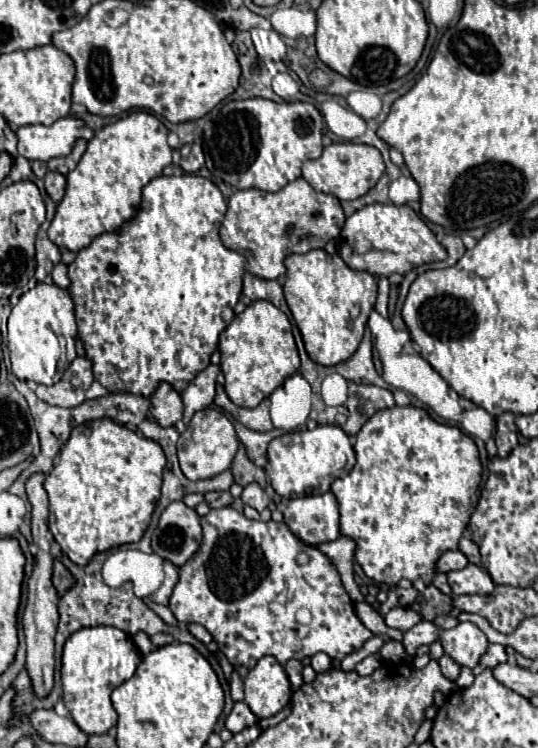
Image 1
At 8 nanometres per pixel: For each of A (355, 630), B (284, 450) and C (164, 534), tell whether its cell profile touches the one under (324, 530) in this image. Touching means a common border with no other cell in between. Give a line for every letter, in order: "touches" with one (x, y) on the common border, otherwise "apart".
A: touches (296, 536)
B: touches (310, 495)
C: apart

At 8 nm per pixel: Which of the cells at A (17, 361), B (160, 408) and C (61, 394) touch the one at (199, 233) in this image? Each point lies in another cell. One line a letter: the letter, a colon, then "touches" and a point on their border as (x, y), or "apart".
A: touches (74, 312)
B: touches (166, 382)
C: touches (91, 366)

